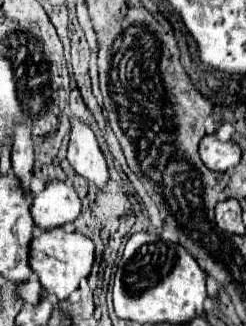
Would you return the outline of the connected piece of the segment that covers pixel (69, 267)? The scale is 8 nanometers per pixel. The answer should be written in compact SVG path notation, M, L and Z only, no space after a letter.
M63 226L43 230L41 236L31 240L31 252L29 252L29 264L31 270L39 276L39 282L49 294L55 294L59 300L69 298L73 290L77 290L81 278L89 276L93 266L93 242L79 234L79 232L65 232Z

